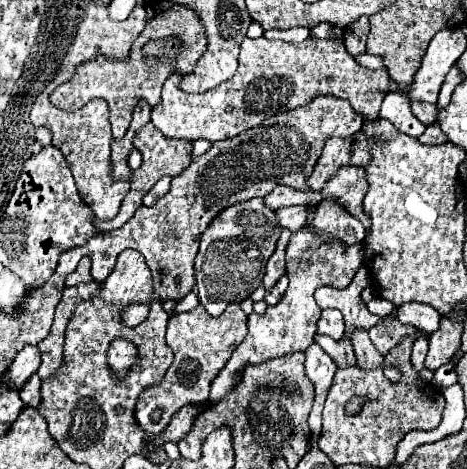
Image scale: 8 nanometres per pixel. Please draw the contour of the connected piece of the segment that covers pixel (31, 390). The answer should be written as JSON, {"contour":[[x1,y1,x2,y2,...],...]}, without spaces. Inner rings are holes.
{"contour":[[33,374,29,378,29,382,25,384,25,388,19,390,19,398,25,402,25,406,31,406,31,408,37,408,41,396,39,396,39,390,41,390,41,378,37,374]]}

